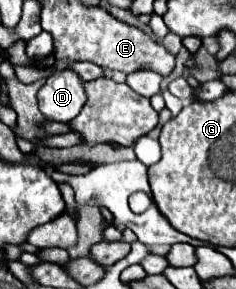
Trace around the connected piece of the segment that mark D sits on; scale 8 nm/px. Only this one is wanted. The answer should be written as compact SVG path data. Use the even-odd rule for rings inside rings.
M59 71L47 77L47 83L39 91L39 109L49 121L69 123L85 105L83 79L75 71Z

